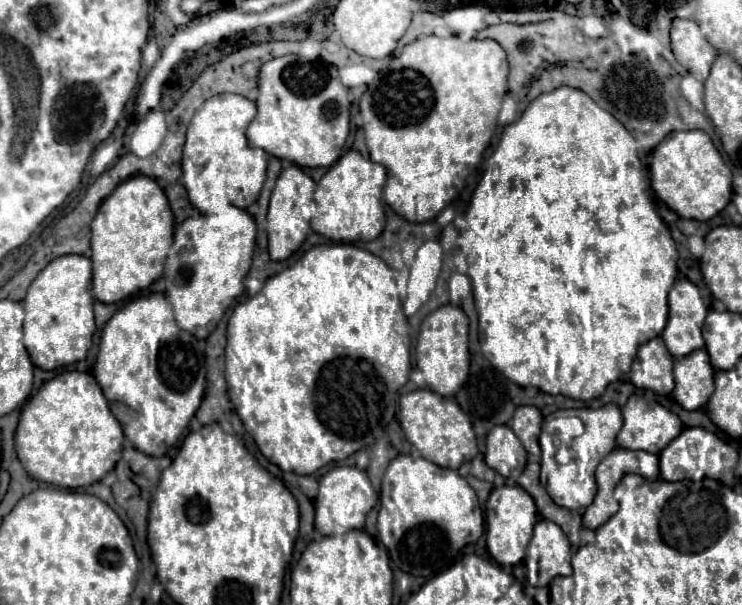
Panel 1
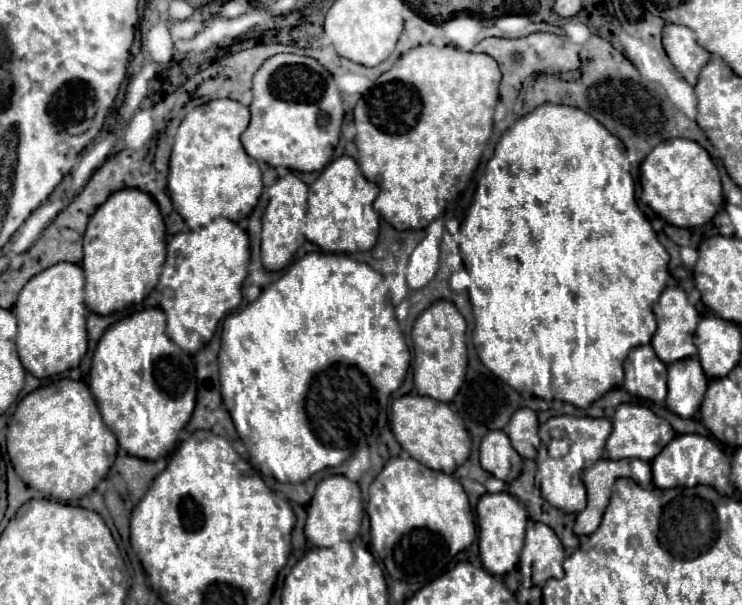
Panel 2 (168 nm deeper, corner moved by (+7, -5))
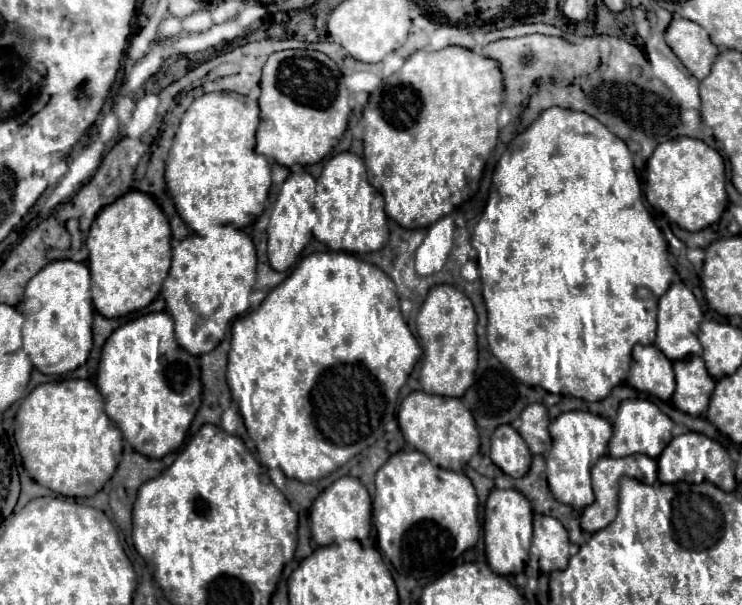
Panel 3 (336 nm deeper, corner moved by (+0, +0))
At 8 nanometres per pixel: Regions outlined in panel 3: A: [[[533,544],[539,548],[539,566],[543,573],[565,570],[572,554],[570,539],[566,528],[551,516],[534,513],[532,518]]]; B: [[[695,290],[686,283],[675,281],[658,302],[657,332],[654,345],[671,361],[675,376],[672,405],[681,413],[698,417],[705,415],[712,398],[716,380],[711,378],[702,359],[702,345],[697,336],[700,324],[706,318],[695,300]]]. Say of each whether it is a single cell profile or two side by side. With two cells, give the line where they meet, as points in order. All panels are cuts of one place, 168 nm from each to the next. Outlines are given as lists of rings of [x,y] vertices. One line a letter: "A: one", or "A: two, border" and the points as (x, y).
A: one
B: two, border (701, 355), (691, 355), (672, 363)

